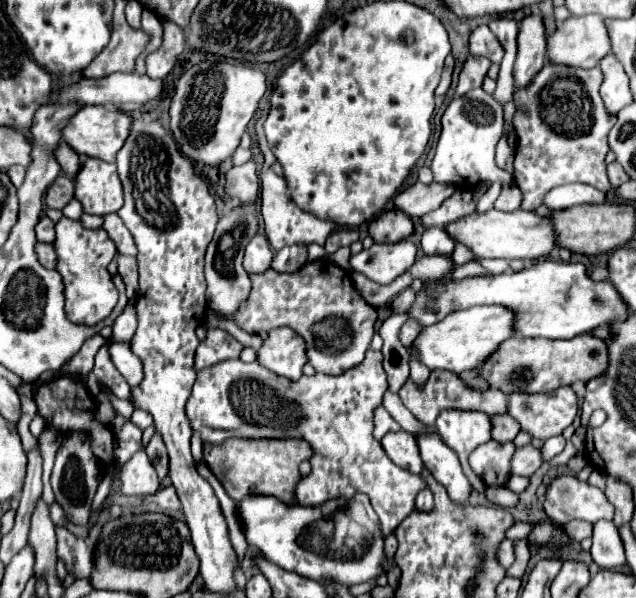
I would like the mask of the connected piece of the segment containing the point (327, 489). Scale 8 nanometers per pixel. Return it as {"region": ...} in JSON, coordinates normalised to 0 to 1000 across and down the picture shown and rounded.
{"region":[[[579,585],[575,599],[550,615],[544,625],[516,629],[494,625],[475,629],[472,635],[443,632],[406,605],[384,609],[381,602],[355,602],[336,609],[333,615],[321,615],[311,622],[311,632],[302,649],[302,662],[292,672],[292,692],[299,699],[302,719],[318,729],[321,739],[340,742],[346,732],[475,732],[494,749],[494,763],[487,769],[489,789],[469,808],[465,833],[475,846],[500,846],[519,833],[544,829],[553,833],[560,823],[572,823],[582,833],[588,856],[597,866],[601,893],[610,896],[619,883],[651,853],[654,826],[670,816],[667,799],[654,796],[642,786],[623,779],[604,756],[601,742],[588,732],[585,719],[585,692],[588,682],[601,676],[601,662],[610,652],[607,622],[601,615],[601,589]]]}

